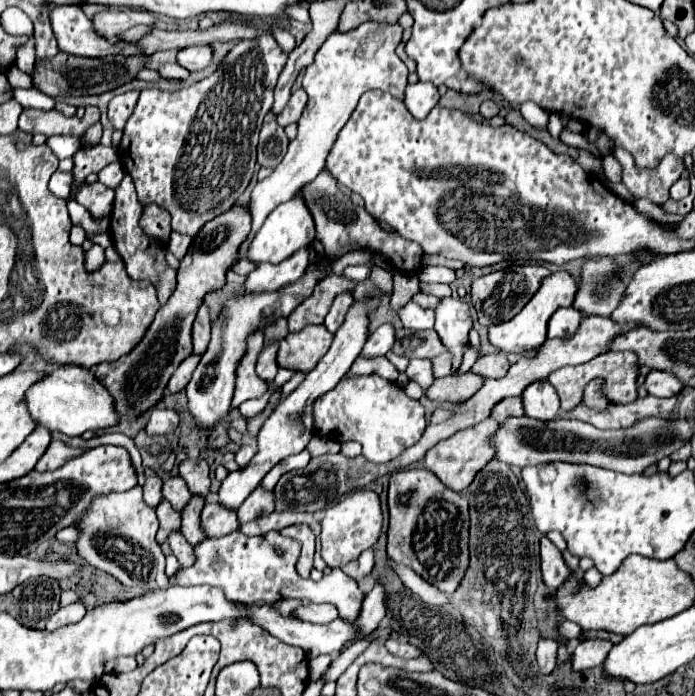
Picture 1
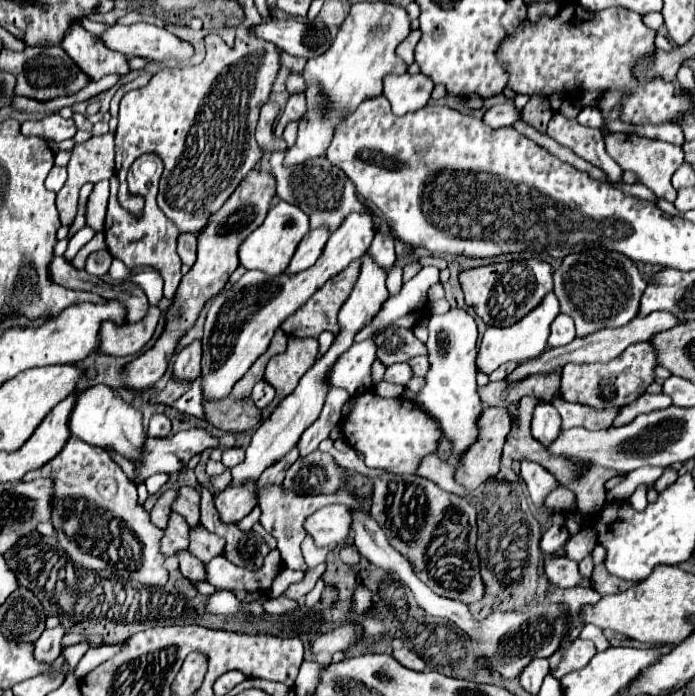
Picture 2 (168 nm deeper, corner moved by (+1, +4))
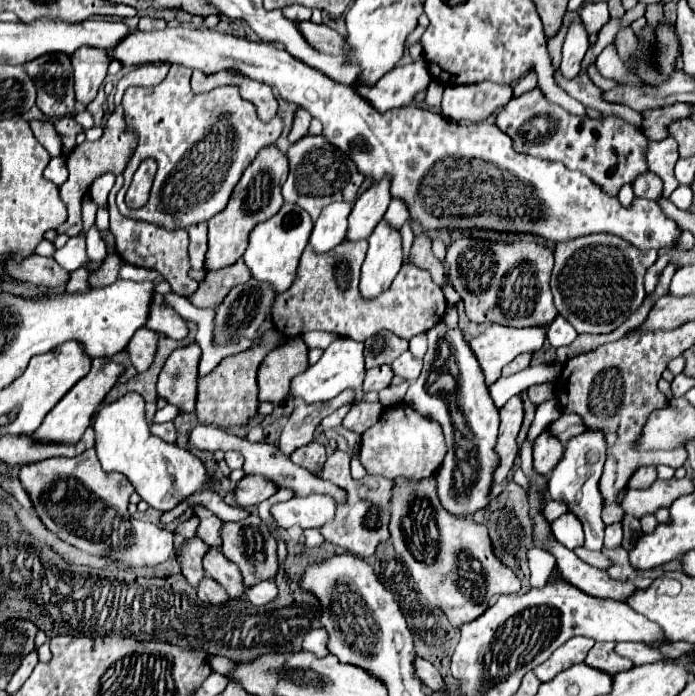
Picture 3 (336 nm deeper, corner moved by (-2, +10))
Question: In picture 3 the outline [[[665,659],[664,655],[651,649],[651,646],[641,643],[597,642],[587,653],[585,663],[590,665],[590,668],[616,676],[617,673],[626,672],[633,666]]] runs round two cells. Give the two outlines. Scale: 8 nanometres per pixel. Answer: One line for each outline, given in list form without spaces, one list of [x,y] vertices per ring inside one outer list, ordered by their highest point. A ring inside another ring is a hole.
[[[615,642],[615,653],[630,660],[633,666],[666,659],[664,655],[655,649],[651,649],[651,646],[637,642]]]
[[[597,642],[594,648],[587,653],[585,663],[590,668],[616,676],[617,673],[626,672],[633,667],[630,660],[615,653],[615,642]]]

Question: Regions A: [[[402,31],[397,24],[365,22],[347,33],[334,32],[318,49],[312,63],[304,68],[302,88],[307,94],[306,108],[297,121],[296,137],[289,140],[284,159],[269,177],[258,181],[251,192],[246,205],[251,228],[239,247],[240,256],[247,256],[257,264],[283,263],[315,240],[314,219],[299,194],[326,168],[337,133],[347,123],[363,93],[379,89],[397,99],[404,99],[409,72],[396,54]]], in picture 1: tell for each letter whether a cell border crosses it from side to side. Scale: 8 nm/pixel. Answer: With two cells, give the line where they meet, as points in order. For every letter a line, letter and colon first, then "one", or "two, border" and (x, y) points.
A: two, border (298, 196), (282, 202), (266, 217), (251, 239), (245, 255)

